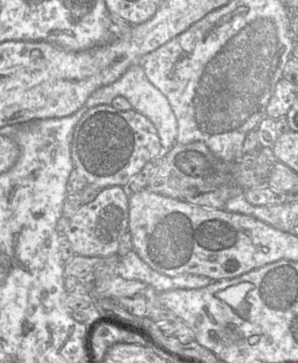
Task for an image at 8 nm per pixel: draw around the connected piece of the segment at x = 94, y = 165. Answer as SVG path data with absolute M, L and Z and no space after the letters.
M111 104L89 109L77 123L71 143L74 168L97 189L110 186L127 186L131 177L144 165L160 157L163 147L154 124L134 109L121 111Z

